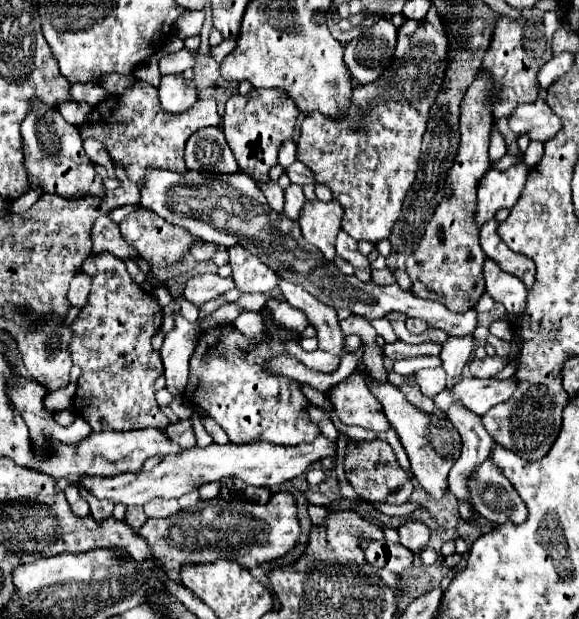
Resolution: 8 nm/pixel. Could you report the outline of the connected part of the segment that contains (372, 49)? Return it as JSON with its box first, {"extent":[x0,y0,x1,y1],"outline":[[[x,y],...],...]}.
{"extent":[343,19,397,85],"outline":[[[379,19],[367,27],[357,39],[349,41],[343,51],[345,65],[357,85],[367,85],[379,79],[383,67],[389,67],[397,43],[397,27],[389,19]]]}

